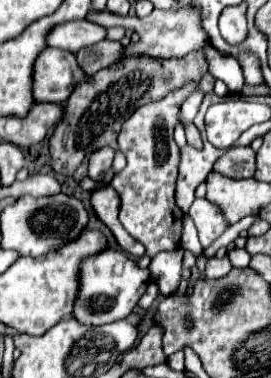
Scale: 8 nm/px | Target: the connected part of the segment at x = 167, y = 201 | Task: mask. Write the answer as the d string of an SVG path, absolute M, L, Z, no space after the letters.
M206 74L200 82L190 82L180 90L170 92L166 98L150 102L142 108L138 108L122 126L118 134L118 148L124 152L128 164L124 170L120 170L112 186L120 194L120 222L126 228L126 232L140 240L146 248L146 256L156 256L162 250L178 250L180 248L180 236L182 236L182 220L184 212L174 204L174 188L178 178L178 162L180 152L172 138L174 126L178 122L180 106L182 102L194 92L214 90L214 76Z

